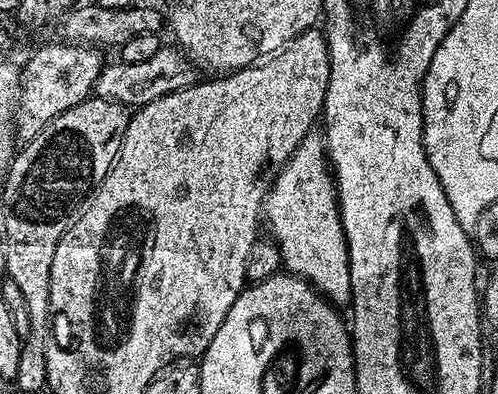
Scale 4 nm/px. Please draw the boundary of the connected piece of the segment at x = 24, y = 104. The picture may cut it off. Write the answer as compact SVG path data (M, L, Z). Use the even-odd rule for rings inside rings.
M55 40L36 50L28 63L23 63L20 75L18 103L18 134L21 139L33 138L40 129L54 121L59 114L74 108L95 91L100 75L101 51L91 46L69 44Z

